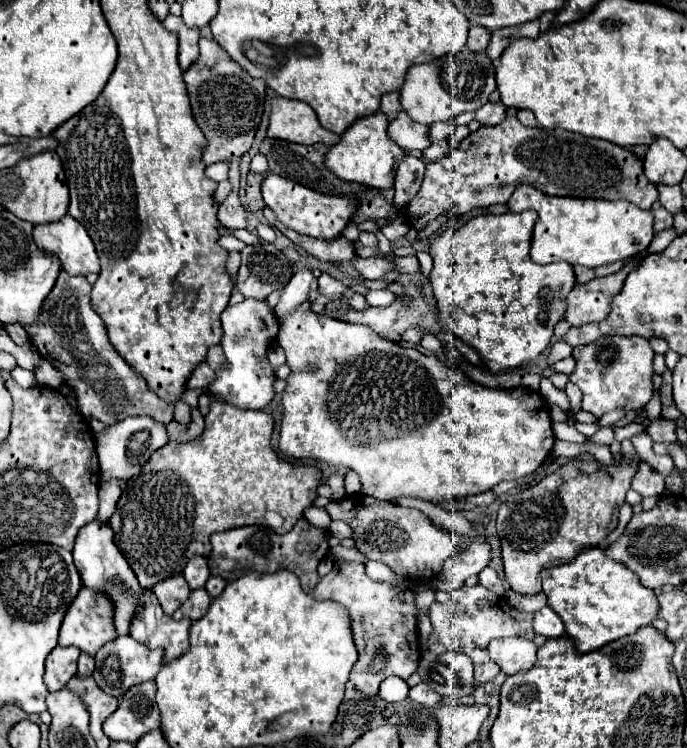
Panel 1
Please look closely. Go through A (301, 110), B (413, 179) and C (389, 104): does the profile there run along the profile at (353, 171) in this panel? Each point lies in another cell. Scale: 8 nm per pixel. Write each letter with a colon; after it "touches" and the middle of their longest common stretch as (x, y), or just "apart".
A: touches (336, 143)
B: touches (396, 169)
C: touches (385, 114)

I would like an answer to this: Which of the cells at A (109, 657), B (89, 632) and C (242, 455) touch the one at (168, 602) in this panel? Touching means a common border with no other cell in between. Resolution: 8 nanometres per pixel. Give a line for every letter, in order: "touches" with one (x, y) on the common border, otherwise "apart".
A: apart
B: apart
C: touches (165, 579)

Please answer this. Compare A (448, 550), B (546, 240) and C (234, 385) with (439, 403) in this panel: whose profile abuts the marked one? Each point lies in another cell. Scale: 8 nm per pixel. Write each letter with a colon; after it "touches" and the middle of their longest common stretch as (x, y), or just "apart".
A: touches (376, 497)
B: apart
C: touches (278, 331)

